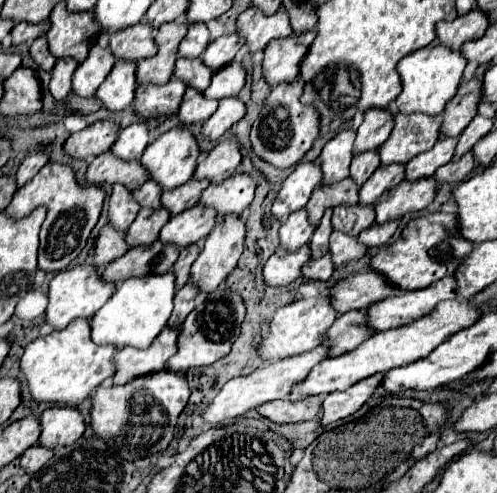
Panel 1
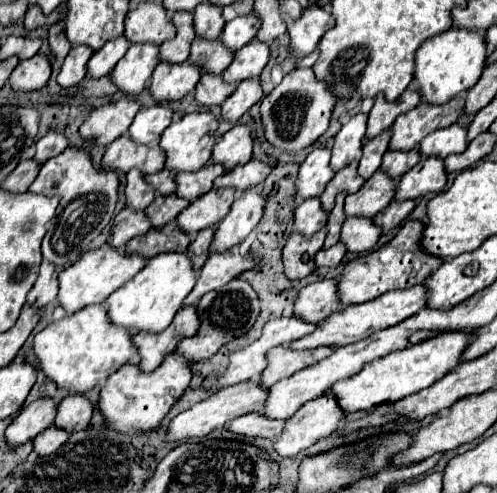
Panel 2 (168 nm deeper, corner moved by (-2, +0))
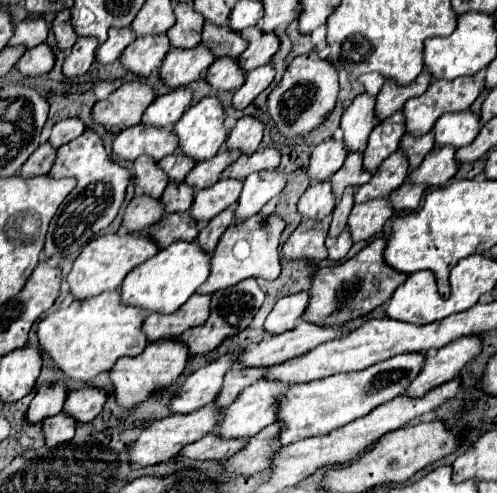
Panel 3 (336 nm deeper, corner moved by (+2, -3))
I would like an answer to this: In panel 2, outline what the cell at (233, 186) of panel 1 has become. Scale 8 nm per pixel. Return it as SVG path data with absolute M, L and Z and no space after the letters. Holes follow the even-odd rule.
M252 159L246 165L234 167L234 169L226 171L224 175L220 175L214 181L214 187L232 187L232 189L244 191L244 189L256 187L256 185L262 185L264 179L268 177L268 173L270 173L270 167L266 163Z

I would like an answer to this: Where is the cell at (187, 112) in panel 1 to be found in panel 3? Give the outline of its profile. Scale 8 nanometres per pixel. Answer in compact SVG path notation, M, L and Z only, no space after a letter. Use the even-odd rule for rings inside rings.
M224 56L218 58L206 74L206 80L212 88L216 90L238 90L244 84L246 72L240 68L240 64L236 64L236 60Z

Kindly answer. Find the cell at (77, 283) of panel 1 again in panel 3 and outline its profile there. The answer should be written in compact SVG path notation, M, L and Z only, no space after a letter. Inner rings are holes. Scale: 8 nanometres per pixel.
M114 232L114 234L102 234L88 242L80 256L76 258L70 274L68 274L68 284L70 292L78 298L92 298L98 296L106 290L116 290L120 288L124 276L136 268L138 264L146 262L150 256L154 256L160 250L160 246L146 234L146 232Z

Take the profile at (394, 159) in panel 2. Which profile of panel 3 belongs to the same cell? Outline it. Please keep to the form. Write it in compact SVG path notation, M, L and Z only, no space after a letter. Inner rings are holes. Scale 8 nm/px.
M426 132L424 136L408 136L404 134L402 138L402 144L400 148L408 154L408 162L410 162L410 168L418 168L424 160L424 156L432 150L434 146L434 140L432 140L432 132Z

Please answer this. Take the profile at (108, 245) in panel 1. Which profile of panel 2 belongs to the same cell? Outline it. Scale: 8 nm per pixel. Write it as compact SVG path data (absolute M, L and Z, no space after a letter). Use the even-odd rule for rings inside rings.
M124 209L124 211L120 211L120 215L116 219L118 221L112 227L112 239L110 239L110 245L116 247L116 249L124 247L136 235L148 233L150 227L152 227L150 221L146 219L146 215L142 211Z

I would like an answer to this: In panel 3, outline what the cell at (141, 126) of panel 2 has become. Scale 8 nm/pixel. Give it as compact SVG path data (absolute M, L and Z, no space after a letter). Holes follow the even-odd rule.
M176 88L164 96L158 96L142 116L144 124L150 126L172 126L176 124L192 100L192 88Z

